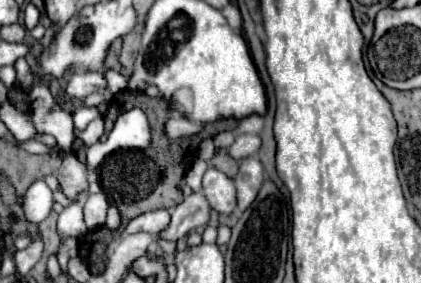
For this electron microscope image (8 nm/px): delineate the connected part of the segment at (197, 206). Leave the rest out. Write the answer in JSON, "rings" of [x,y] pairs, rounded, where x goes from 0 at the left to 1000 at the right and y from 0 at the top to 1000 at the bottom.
{"rings":[[[466,678],[466,686],[442,693],[432,707],[432,721],[423,721],[409,742],[409,784],[404,784],[399,813],[390,813],[390,827],[380,827],[380,834],[413,855],[413,848],[442,834],[451,813],[489,799],[494,777],[499,777],[499,721],[480,678]]]}

